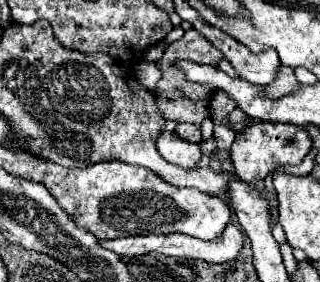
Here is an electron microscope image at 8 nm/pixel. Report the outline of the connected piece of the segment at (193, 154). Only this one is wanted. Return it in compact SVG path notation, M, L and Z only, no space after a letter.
M164 132L158 136L158 152L174 166L180 168L198 168L202 152L198 144L188 144L176 138L174 132Z

